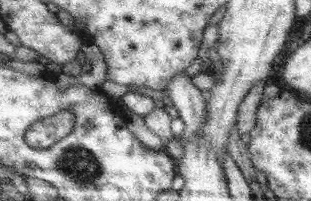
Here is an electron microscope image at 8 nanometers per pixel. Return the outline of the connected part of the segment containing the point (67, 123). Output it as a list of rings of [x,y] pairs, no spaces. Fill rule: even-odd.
[[[63,110],[50,118],[35,122],[26,132],[26,143],[34,149],[51,148],[74,132],[75,116]]]

